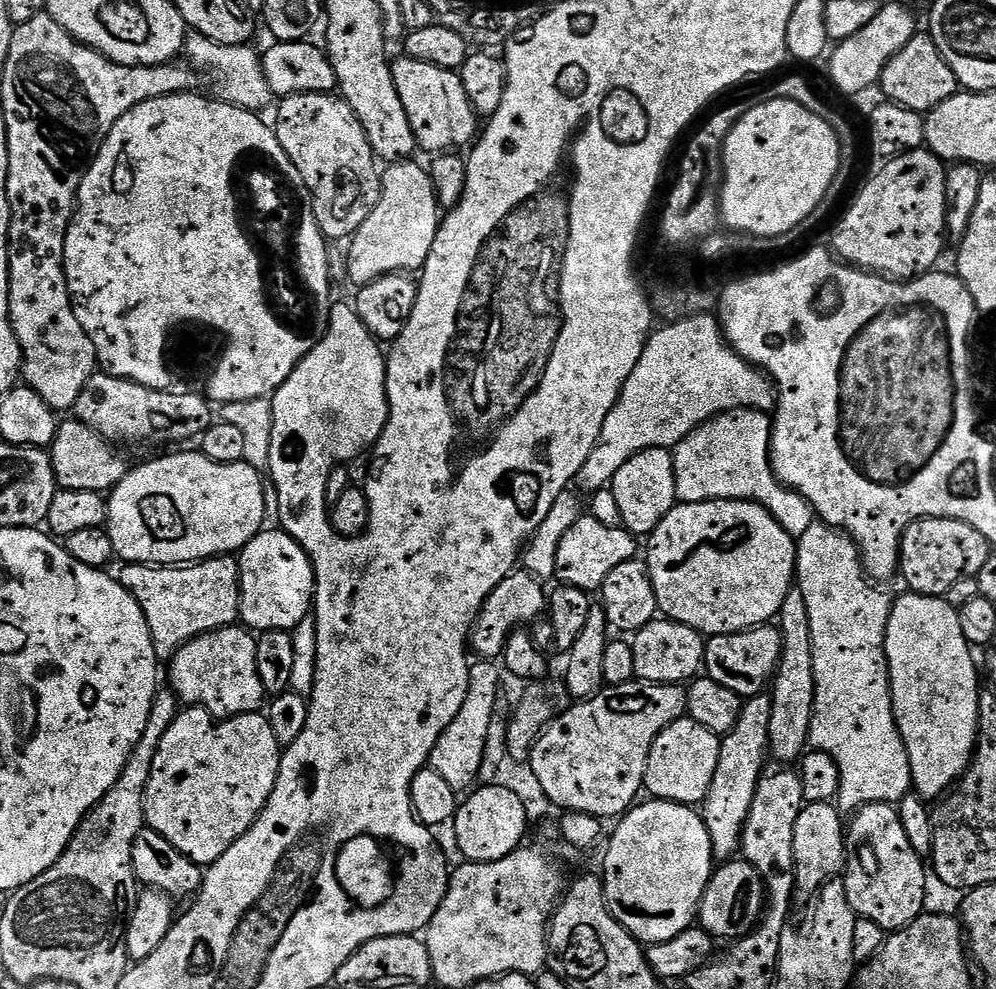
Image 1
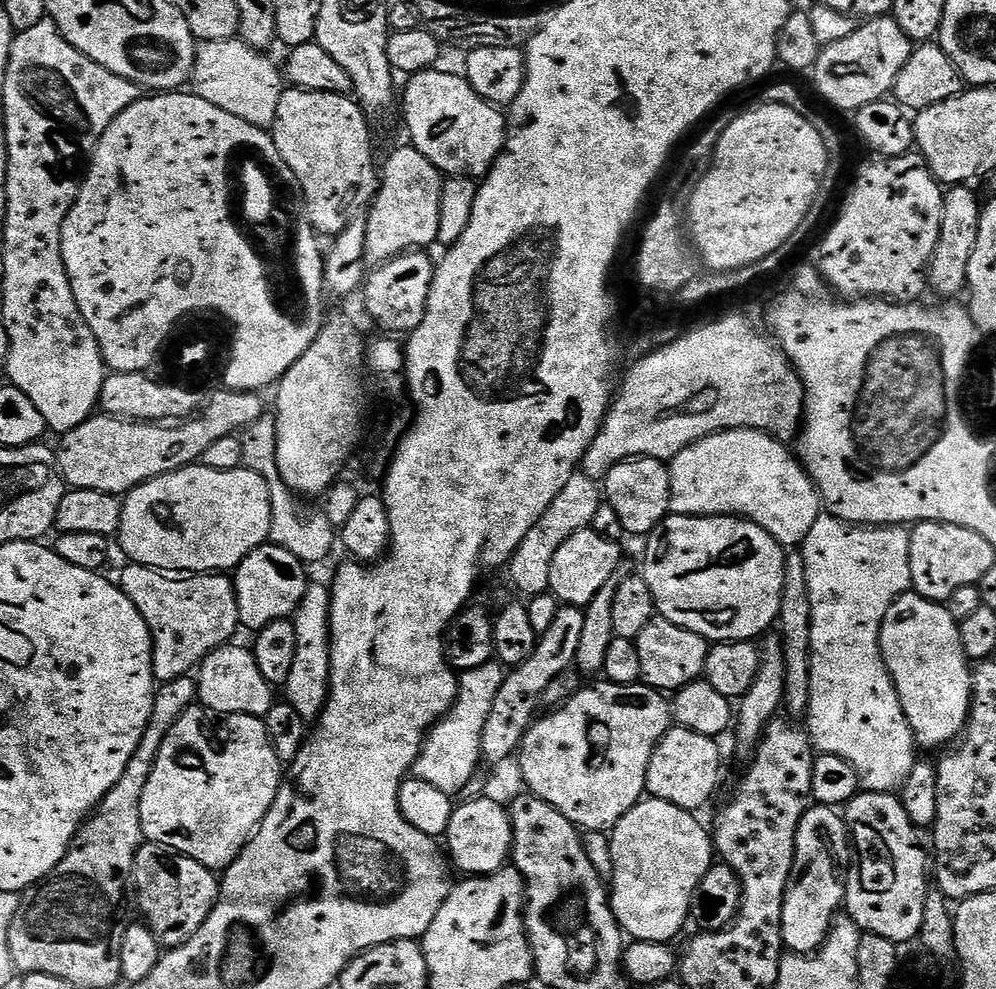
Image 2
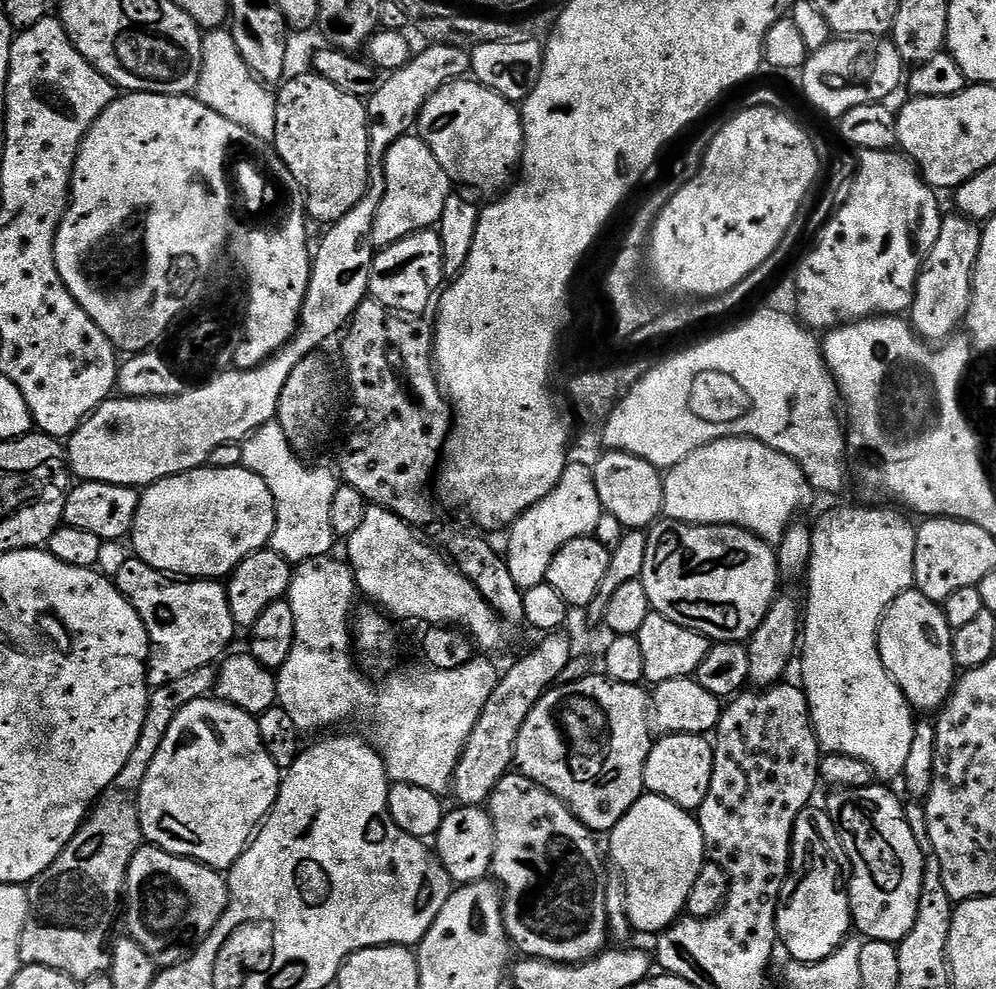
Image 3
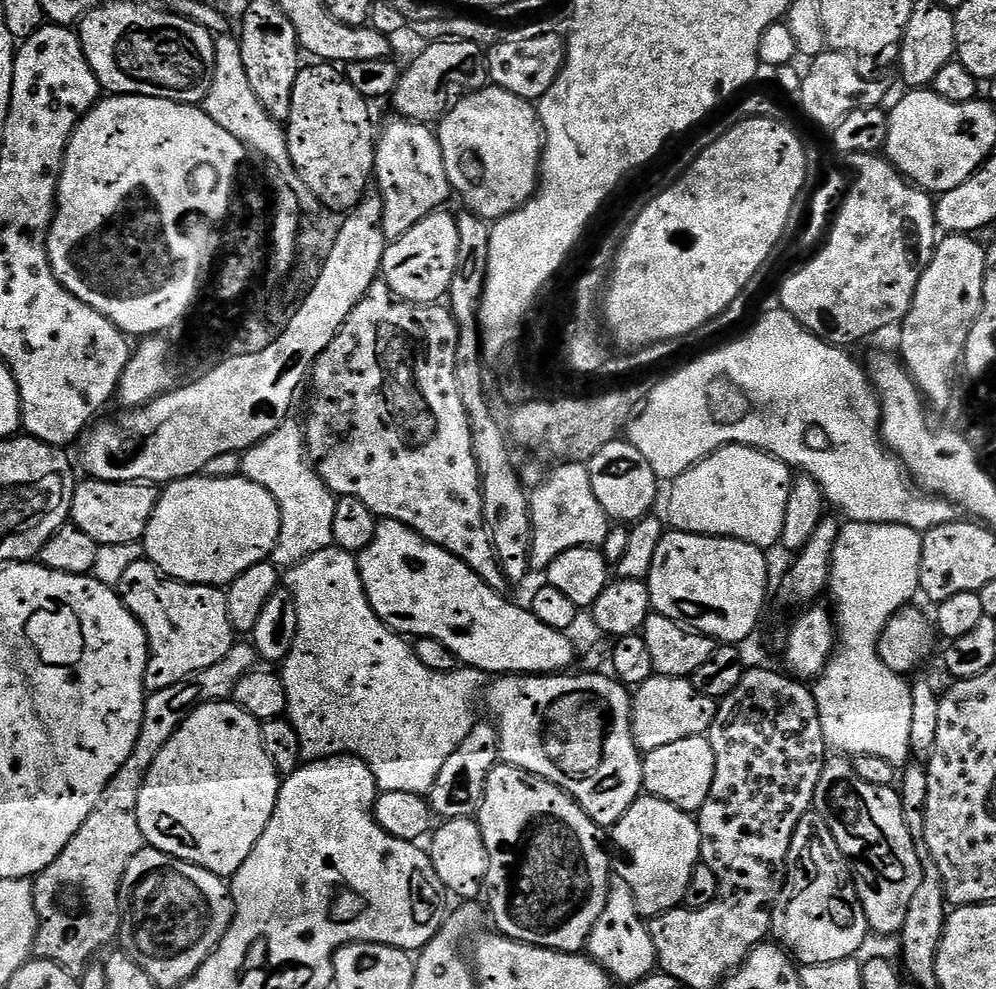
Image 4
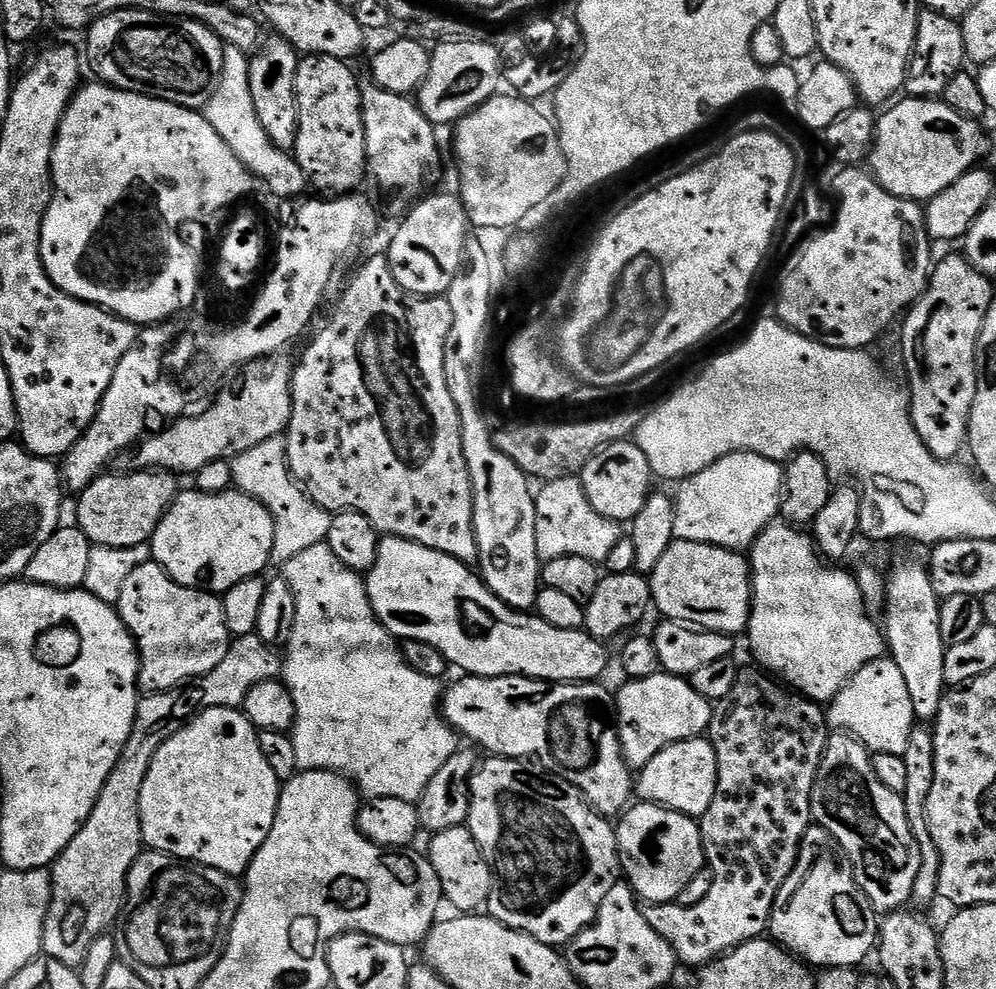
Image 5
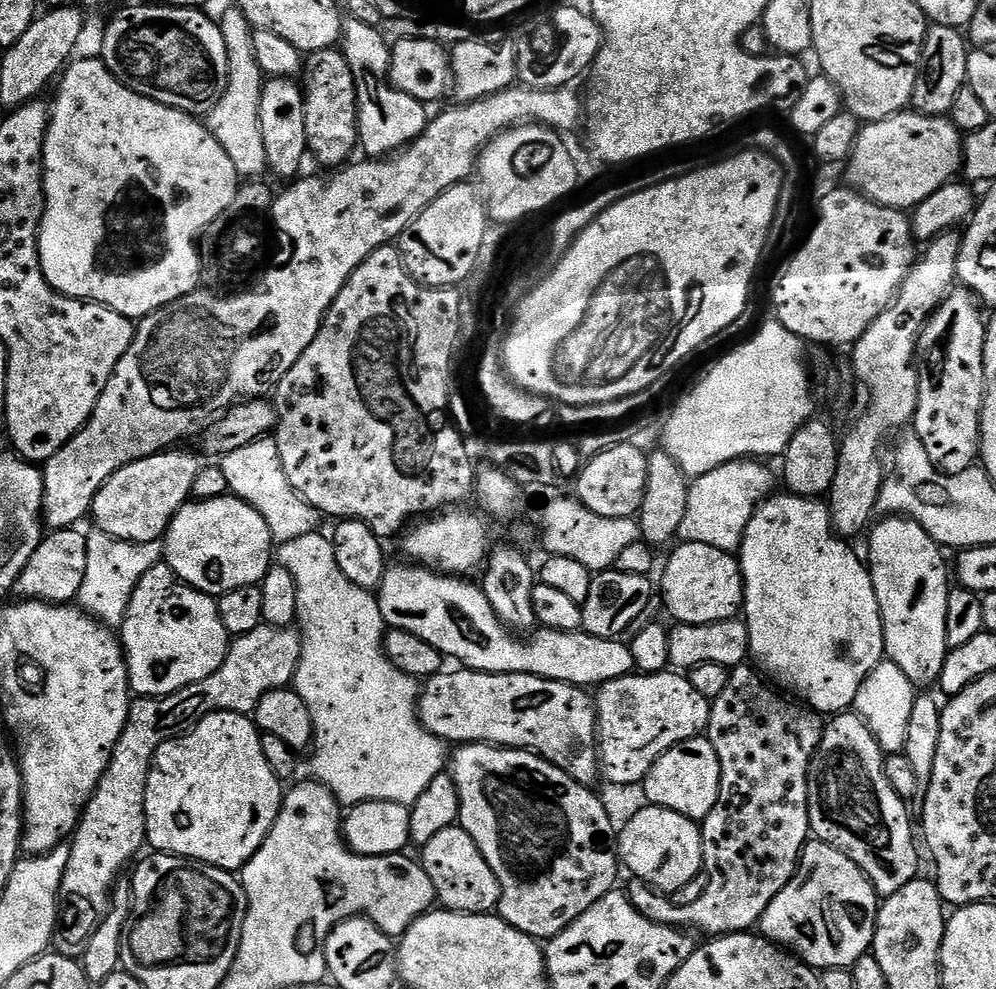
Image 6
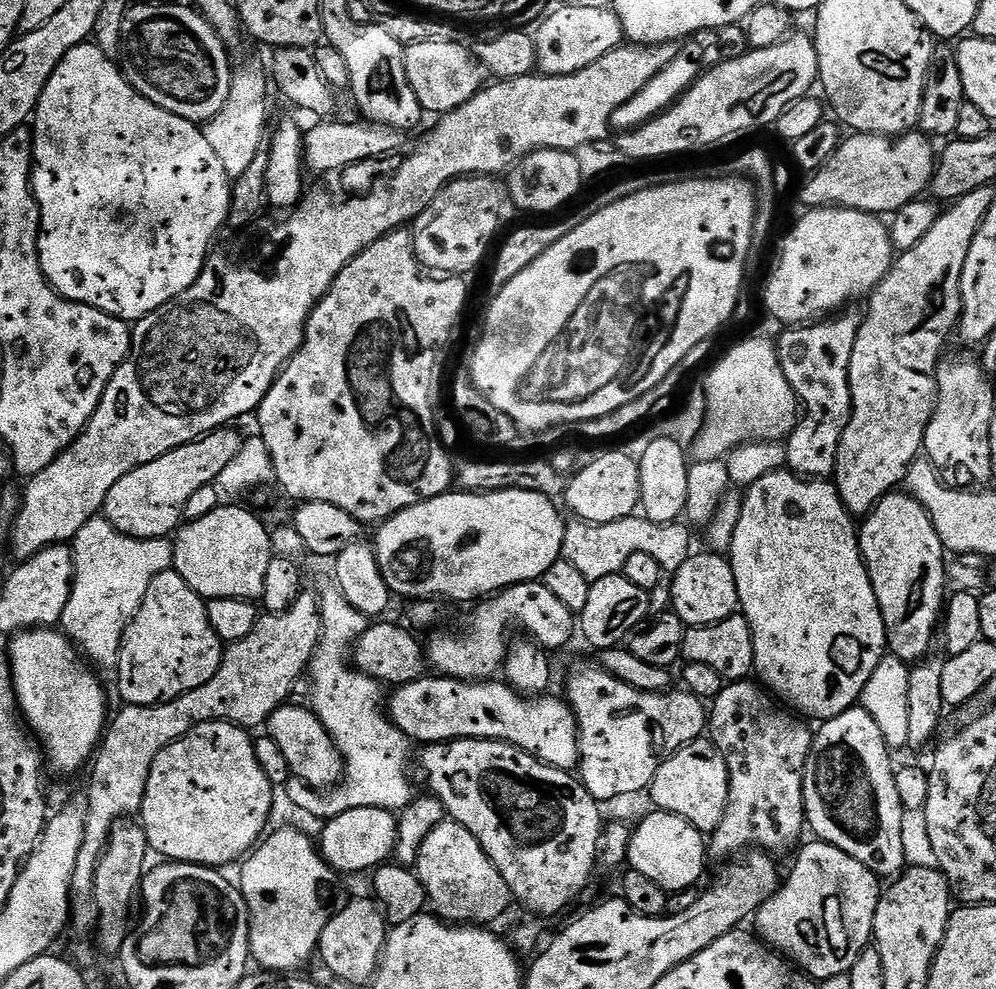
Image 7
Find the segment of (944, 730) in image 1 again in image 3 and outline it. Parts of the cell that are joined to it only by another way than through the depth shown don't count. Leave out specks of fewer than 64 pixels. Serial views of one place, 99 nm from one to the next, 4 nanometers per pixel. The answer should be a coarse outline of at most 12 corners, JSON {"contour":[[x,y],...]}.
{"contour":[[915,588],[879,626],[879,656],[915,711],[958,674],[943,607]]}

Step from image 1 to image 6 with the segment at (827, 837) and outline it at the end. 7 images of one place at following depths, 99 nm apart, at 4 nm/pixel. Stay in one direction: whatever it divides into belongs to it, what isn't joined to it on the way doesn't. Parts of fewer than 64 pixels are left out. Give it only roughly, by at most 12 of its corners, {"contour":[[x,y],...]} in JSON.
{"contour":[[812,838],[766,906],[764,939],[813,970],[869,955],[878,897]]}

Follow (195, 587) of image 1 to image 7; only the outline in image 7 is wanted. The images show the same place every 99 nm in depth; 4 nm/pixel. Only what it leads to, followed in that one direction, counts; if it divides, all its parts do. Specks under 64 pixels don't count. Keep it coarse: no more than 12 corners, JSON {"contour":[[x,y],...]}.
{"contour":[[174,570],[126,626],[125,705],[165,704],[218,670],[208,606]]}

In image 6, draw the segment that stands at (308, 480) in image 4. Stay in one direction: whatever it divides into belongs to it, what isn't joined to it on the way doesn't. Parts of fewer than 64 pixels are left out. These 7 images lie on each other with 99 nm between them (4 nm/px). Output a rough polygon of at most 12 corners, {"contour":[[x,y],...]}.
{"contour":[[275,439],[219,457],[228,492],[277,545],[321,527],[290,486]]}

